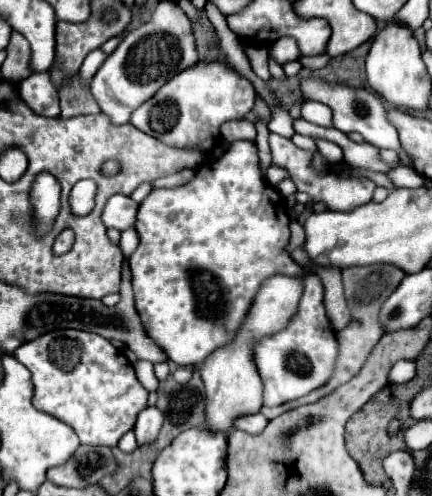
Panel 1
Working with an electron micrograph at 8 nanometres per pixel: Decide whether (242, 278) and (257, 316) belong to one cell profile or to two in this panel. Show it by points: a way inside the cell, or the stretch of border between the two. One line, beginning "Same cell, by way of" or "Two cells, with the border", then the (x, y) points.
Two cells, with the border (229, 344), (246, 318), (260, 285), (277, 272), (282, 272), (283, 274)

